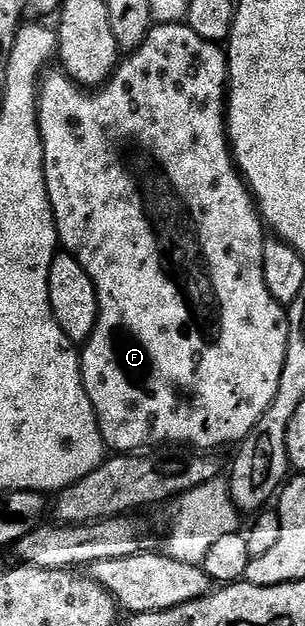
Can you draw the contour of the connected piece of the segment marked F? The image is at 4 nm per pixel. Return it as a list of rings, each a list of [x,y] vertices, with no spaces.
[[[164,22],[152,25],[141,48],[130,51],[116,66],[114,74],[94,92],[78,86],[62,72],[49,74],[42,79],[37,99],[45,188],[49,192],[60,247],[89,272],[89,280],[93,280],[97,292],[97,324],[82,343],[79,363],[85,392],[95,409],[103,441],[115,452],[139,452],[142,446],[159,446],[162,442],[196,446],[199,452],[215,452],[218,446],[234,447],[253,432],[257,420],[265,416],[269,404],[273,404],[273,396],[277,396],[281,372],[287,362],[289,324],[288,311],[277,304],[269,296],[269,288],[265,288],[265,268],[261,268],[265,223],[255,197],[235,165],[235,155],[227,140],[226,49],[220,43],[201,40],[201,36],[183,22]]]

